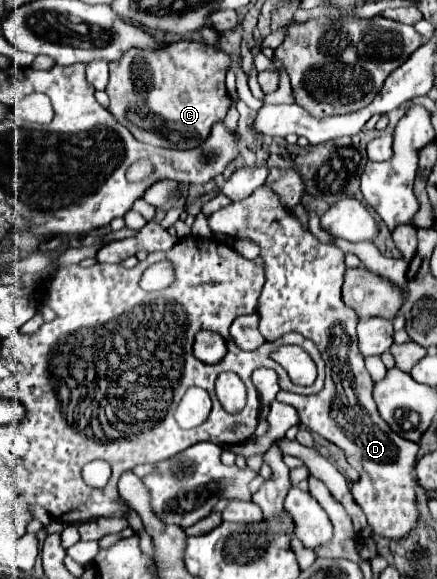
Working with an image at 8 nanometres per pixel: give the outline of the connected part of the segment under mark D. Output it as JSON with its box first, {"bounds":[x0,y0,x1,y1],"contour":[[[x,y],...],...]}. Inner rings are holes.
{"bounds":[208,187,420,539],"contour":[[[258,187],[246,201],[230,203],[216,211],[208,217],[208,225],[214,233],[256,241],[262,247],[262,255],[266,255],[266,289],[256,307],[260,317],[258,329],[264,339],[276,341],[290,331],[298,331],[314,341],[326,363],[326,383],[320,393],[300,395],[280,391],[276,399],[292,405],[306,429],[338,445],[346,453],[348,463],[360,471],[360,481],[352,485],[352,497],[366,513],[372,531],[386,539],[406,537],[418,525],[420,515],[414,501],[416,481],[412,477],[418,445],[396,435],[378,415],[372,399],[372,379],[356,343],[358,315],[344,305],[340,295],[346,271],[342,249],[324,245],[310,231],[302,229],[268,187]],[[258,195],[270,195],[270,199],[260,203]]]}

